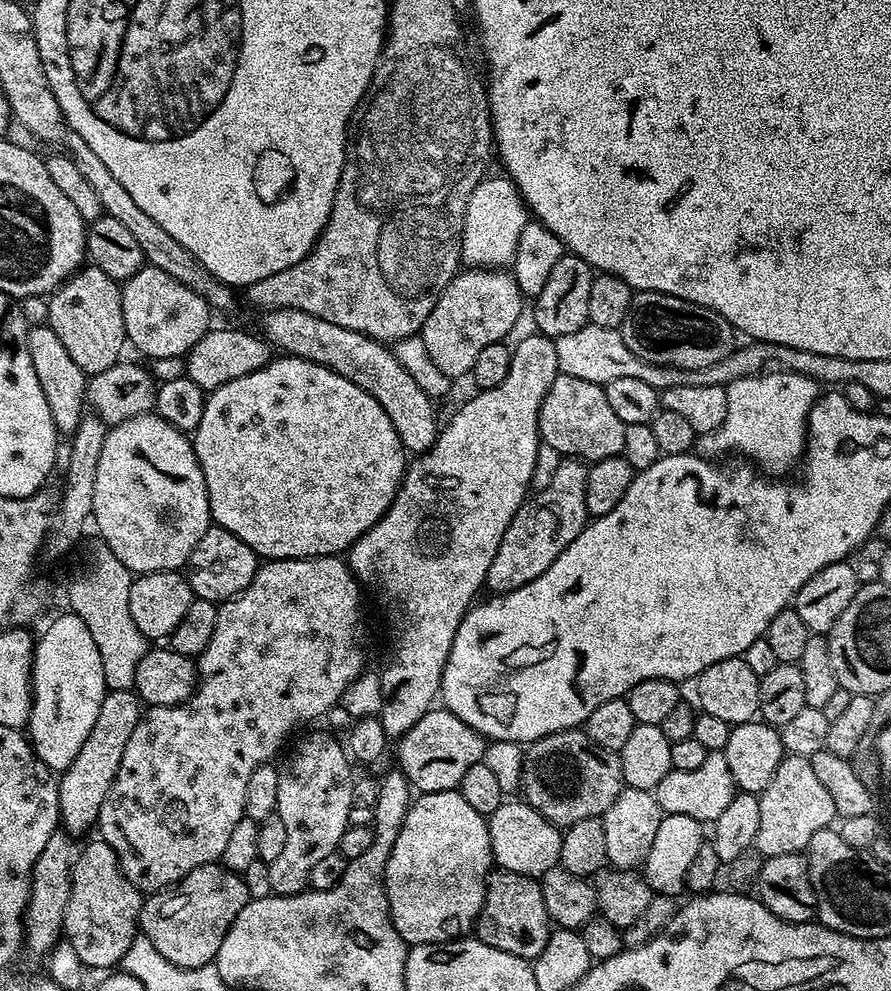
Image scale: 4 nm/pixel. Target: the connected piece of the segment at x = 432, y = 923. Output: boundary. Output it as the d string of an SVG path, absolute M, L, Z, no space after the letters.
M459 790L451 792L426 792L417 795L408 805L408 813L398 830L398 838L390 850L390 858L384 867L384 893L388 895L388 913L392 915L394 926L398 934L403 938L405 945L414 944L441 944L447 940L458 940L467 937L473 931L474 925L480 919L480 911L484 905L484 891L488 885L488 877L493 871L494 861L492 847L490 846L490 834L488 833L488 821L485 816L478 814L474 806L466 803Z

